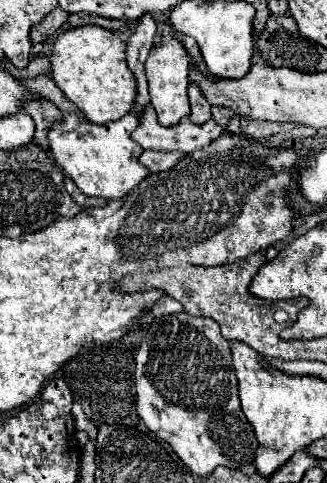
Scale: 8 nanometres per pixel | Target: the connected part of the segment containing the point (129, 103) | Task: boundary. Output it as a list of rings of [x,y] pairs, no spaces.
[[[79,26],[61,32],[51,54],[51,78],[89,122],[109,124],[133,110],[137,84],[125,62],[125,42],[101,26]]]

